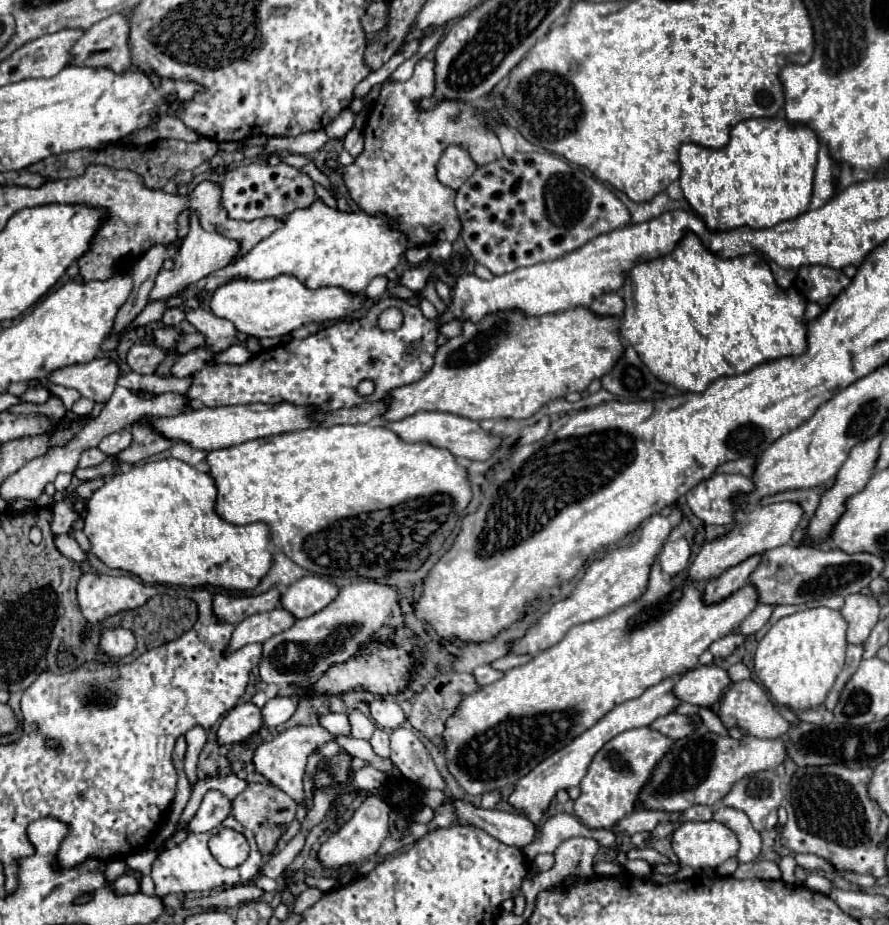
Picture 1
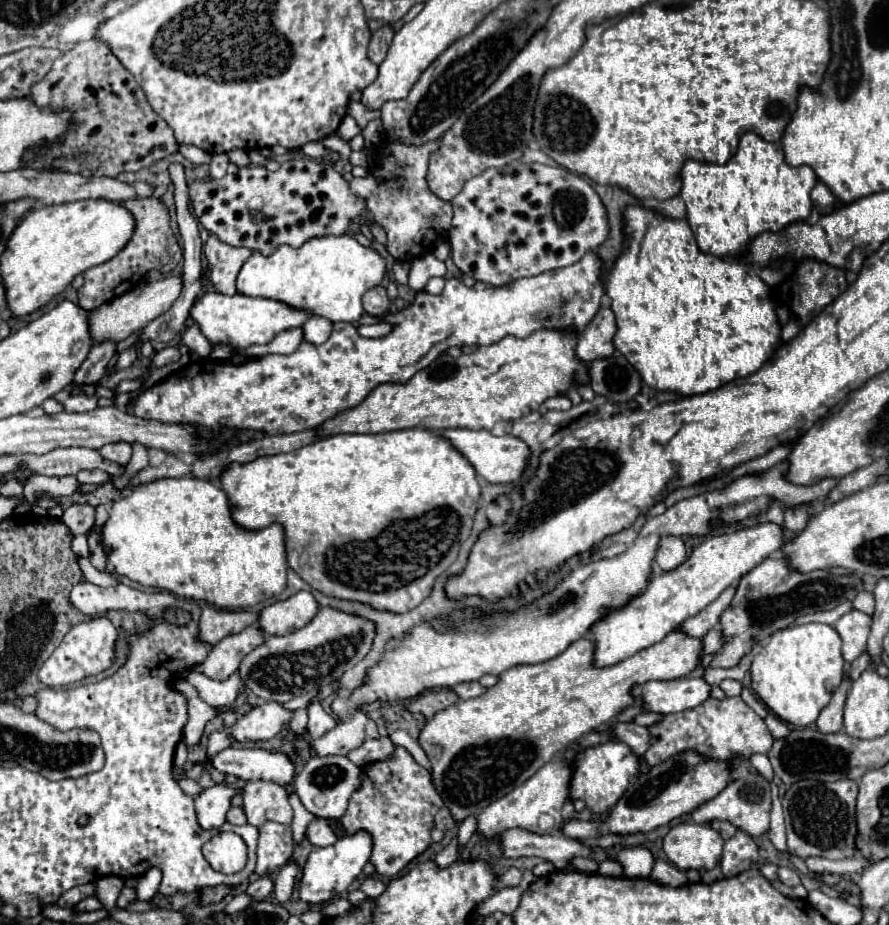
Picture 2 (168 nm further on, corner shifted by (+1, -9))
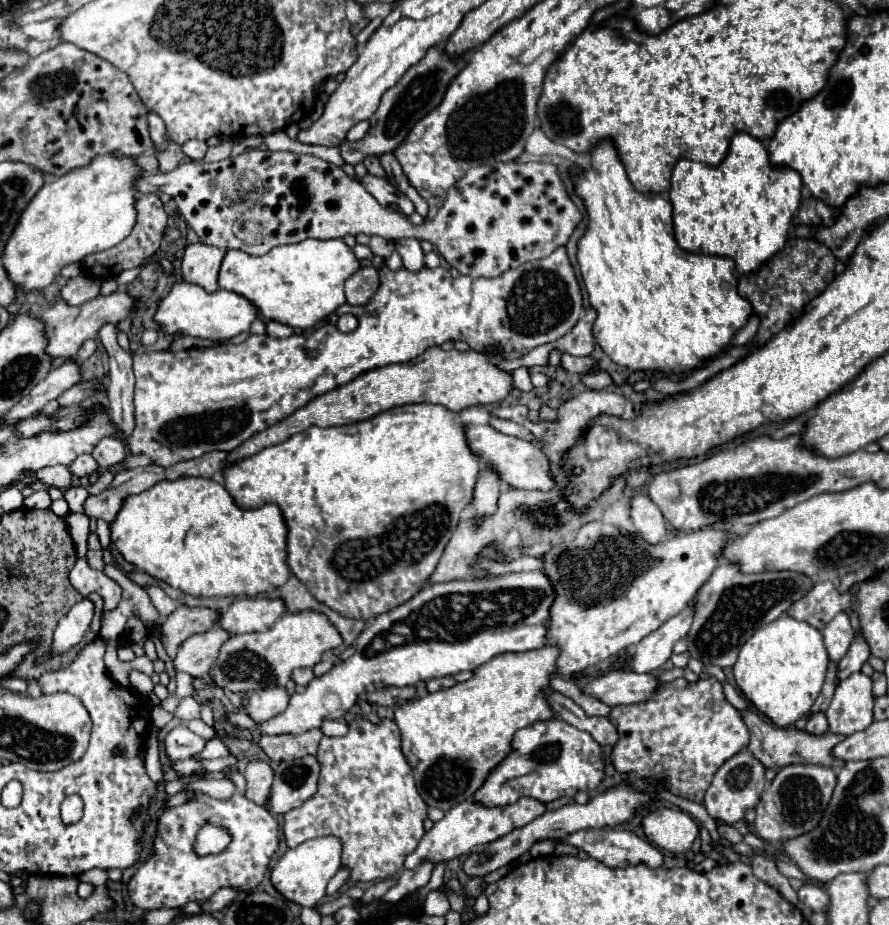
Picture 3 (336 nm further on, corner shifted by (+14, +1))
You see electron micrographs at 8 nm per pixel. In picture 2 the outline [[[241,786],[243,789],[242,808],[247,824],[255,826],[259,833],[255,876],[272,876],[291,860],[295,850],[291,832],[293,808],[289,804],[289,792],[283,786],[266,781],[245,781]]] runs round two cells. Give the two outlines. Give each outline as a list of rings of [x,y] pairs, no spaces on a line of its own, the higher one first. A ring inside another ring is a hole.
[[[245,781],[242,808],[247,824],[260,828],[264,822],[291,825],[293,808],[289,804],[286,788],[266,781]]]
[[[264,822],[258,829],[255,876],[272,876],[291,860],[295,844],[291,825]]]

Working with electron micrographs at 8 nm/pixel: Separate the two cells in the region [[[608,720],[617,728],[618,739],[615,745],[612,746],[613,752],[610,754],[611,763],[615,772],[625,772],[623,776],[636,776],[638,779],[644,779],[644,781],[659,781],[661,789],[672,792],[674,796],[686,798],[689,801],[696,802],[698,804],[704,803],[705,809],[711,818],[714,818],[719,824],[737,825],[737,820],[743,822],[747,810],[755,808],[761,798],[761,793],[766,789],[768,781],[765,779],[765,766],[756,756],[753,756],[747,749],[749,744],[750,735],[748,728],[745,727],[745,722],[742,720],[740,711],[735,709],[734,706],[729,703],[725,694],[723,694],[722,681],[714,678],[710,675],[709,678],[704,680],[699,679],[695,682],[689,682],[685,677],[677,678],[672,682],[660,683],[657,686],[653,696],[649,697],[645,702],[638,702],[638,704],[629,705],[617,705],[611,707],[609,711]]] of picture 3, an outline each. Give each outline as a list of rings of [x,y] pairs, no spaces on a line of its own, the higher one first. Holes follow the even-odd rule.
[[[712,675],[695,682],[682,677],[660,683],[653,696],[645,702],[611,707],[608,720],[617,728],[618,733],[617,742],[612,746],[613,752],[610,754],[617,774],[625,772],[623,776],[636,776],[648,782],[659,781],[661,789],[698,804],[704,803],[705,791],[717,769],[726,760],[747,749],[750,740],[749,730],[745,727],[740,711],[725,698],[722,681]]]
[[[743,749],[726,760],[717,772],[709,788],[705,791],[704,806],[711,818],[719,824],[737,825],[737,820],[743,822],[747,810],[755,808],[766,789],[768,781],[765,779],[765,766],[748,749]]]

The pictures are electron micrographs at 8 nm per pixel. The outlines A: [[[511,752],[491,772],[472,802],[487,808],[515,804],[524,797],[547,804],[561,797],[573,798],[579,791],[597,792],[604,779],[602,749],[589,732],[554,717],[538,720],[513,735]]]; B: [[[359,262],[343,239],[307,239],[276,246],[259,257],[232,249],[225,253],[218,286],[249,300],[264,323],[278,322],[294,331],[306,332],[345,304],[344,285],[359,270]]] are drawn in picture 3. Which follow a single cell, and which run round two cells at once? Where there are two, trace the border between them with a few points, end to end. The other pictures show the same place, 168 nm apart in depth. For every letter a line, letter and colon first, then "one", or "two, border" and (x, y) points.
A: one
B: one

